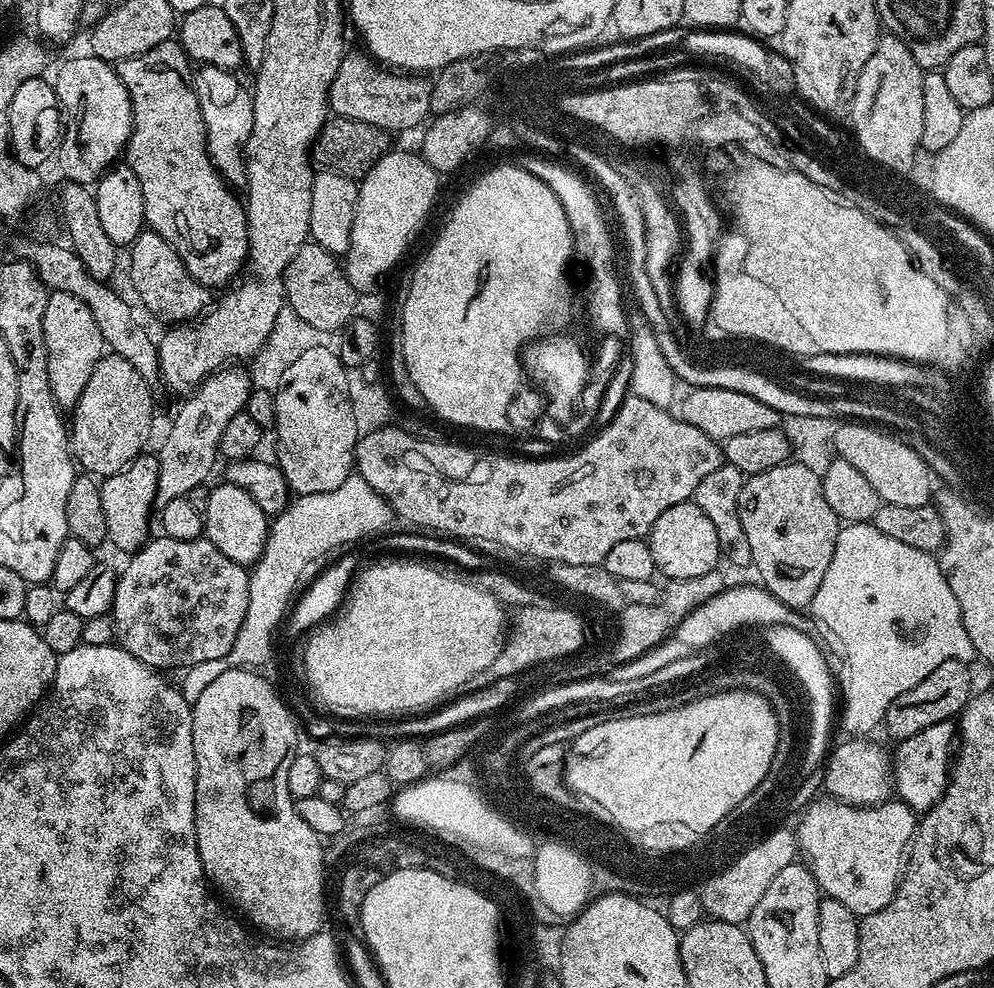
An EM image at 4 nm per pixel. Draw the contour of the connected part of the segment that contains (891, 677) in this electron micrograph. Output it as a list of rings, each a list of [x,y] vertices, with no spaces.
[[[871,522],[841,527],[834,558],[830,558],[822,586],[818,586],[818,594],[814,594],[810,612],[836,635],[848,655],[848,681],[844,692],[842,688],[844,728],[848,734],[872,734],[876,727],[879,729],[894,698],[906,694],[906,690],[914,690],[914,686],[918,686],[926,674],[934,674],[942,662],[977,659],[970,634],[966,634],[962,622],[958,598],[954,598],[954,590],[950,590],[950,582],[946,582],[942,574],[939,559],[933,553],[914,550],[914,546],[906,546],[906,542],[897,542],[882,534]]]

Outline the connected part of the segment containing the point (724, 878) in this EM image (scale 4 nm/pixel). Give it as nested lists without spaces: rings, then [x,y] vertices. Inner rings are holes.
[[[780,826],[768,832],[756,844],[750,845],[747,850],[737,855],[727,865],[729,868],[724,868],[712,878],[705,879],[700,893],[707,915],[722,922],[738,925],[743,925],[750,918],[754,906],[758,906],[762,894],[766,894],[770,882],[774,882],[778,870],[786,870],[786,866],[790,866],[797,859],[798,845],[795,831],[791,827],[784,827]]]

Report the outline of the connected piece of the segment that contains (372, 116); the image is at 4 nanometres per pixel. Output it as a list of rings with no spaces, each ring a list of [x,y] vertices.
[[[345,51],[342,66],[338,66],[338,74],[334,74],[334,82],[330,82],[329,109],[342,118],[350,118],[358,122],[370,122],[370,126],[378,126],[389,134],[404,132],[407,128],[410,130],[419,129],[420,126],[417,121],[427,121],[430,116],[431,83],[420,74],[405,74],[400,70],[385,70],[371,56],[363,51],[360,52]]]

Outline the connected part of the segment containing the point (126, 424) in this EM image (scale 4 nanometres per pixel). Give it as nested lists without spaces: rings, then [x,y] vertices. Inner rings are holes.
[[[105,354],[100,357],[98,366],[94,366],[94,374],[90,374],[90,382],[86,382],[86,390],[82,390],[82,398],[78,398],[76,407],[71,409],[70,416],[70,447],[72,449],[73,461],[85,473],[91,474],[97,478],[106,476],[113,476],[118,474],[118,470],[125,468],[130,462],[134,462],[145,451],[144,448],[148,444],[148,435],[152,432],[152,392],[150,389],[149,381],[142,378],[142,374],[138,374],[138,370],[134,370],[134,366],[130,366],[130,362],[126,362],[126,358],[115,354]]]

